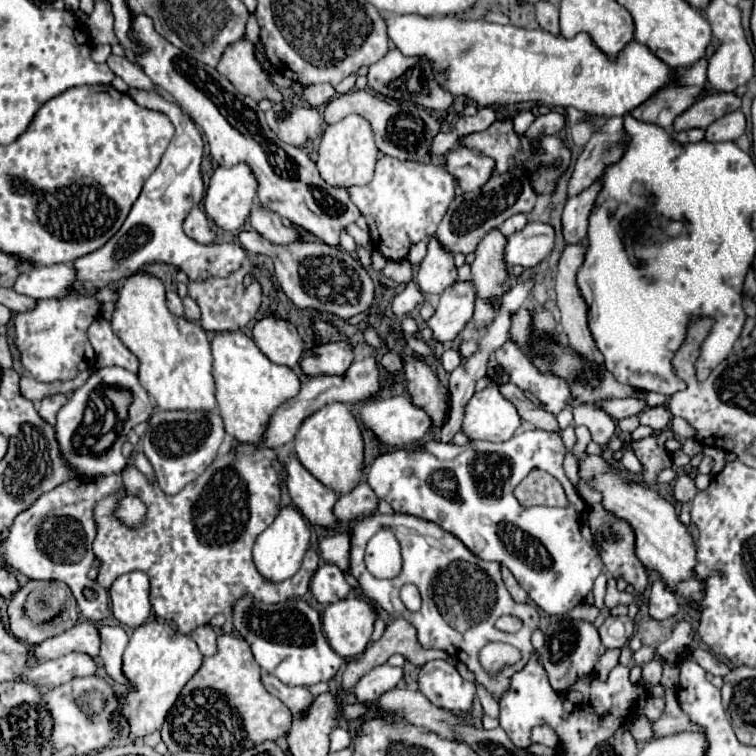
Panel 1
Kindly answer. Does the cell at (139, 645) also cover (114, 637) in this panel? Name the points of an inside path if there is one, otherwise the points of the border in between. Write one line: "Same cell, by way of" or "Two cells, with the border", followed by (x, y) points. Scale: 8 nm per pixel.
Two cells, with the border (128, 689), (132, 688), (133, 686), (131, 680), (127, 679), (127, 676), (123, 673), (122, 664), (125, 649), (128, 647), (130, 641), (129, 633)

